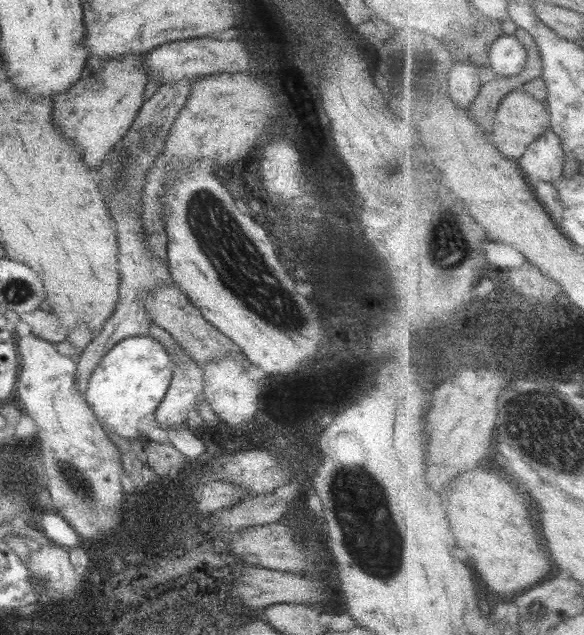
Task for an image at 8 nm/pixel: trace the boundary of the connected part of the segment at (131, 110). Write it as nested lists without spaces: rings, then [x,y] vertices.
[[[147,53],[122,55],[114,59],[89,56],[81,82],[56,93],[51,99],[55,126],[79,147],[83,162],[90,170],[100,167],[113,147],[122,141],[145,102],[143,95],[149,80],[143,57]]]

